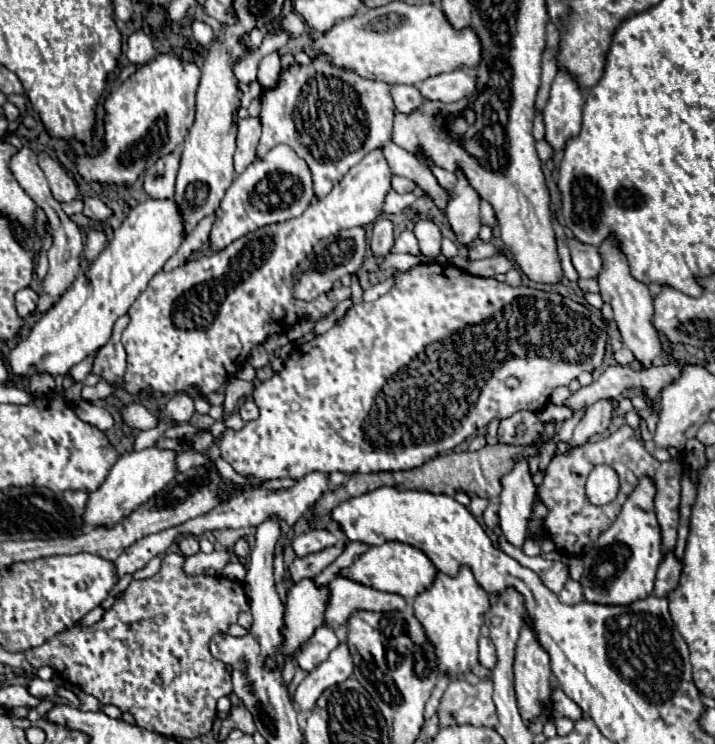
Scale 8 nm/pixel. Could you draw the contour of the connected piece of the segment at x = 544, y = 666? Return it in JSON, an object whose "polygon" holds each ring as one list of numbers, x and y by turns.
{"polygon":[[525,620,519,640,517,640,517,650,515,650,515,664,513,664,513,672,515,672,515,694,517,694,517,706,521,712,521,718,525,722,535,720,541,710,545,708,547,700,549,700,549,678,551,678,551,668,549,668,549,654,541,648,535,628,529,620]]}

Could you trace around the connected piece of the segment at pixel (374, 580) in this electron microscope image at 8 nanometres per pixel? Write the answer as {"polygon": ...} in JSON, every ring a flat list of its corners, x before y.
{"polygon":[[385,542,381,546,369,546,361,556,353,560,351,566,339,570,339,576,345,576,353,582,365,584,369,588,399,594,403,598,415,598,419,592,423,592,435,576,435,566,431,560,417,548,401,542]]}

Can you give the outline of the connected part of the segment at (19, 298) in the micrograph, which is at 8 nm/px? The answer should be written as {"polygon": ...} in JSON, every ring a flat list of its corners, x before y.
{"polygon":[[23,288,15,294,15,308,21,318,29,316,35,310,35,304,37,304,37,292,33,292,31,288]]}

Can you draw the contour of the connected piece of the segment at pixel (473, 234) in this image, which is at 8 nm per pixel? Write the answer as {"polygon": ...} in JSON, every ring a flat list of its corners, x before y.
{"polygon":[[457,168,453,172,457,176,455,186,451,188,453,198,447,204,447,220,461,244,469,244,473,238,477,238,481,220,479,220,479,202,477,190,469,184,467,176]]}

